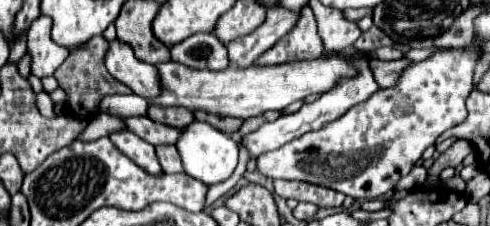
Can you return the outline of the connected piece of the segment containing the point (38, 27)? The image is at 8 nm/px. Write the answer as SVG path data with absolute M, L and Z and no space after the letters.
M38 16L28 28L28 52L32 54L32 74L38 78L54 74L66 60L68 50L50 38L50 18Z

